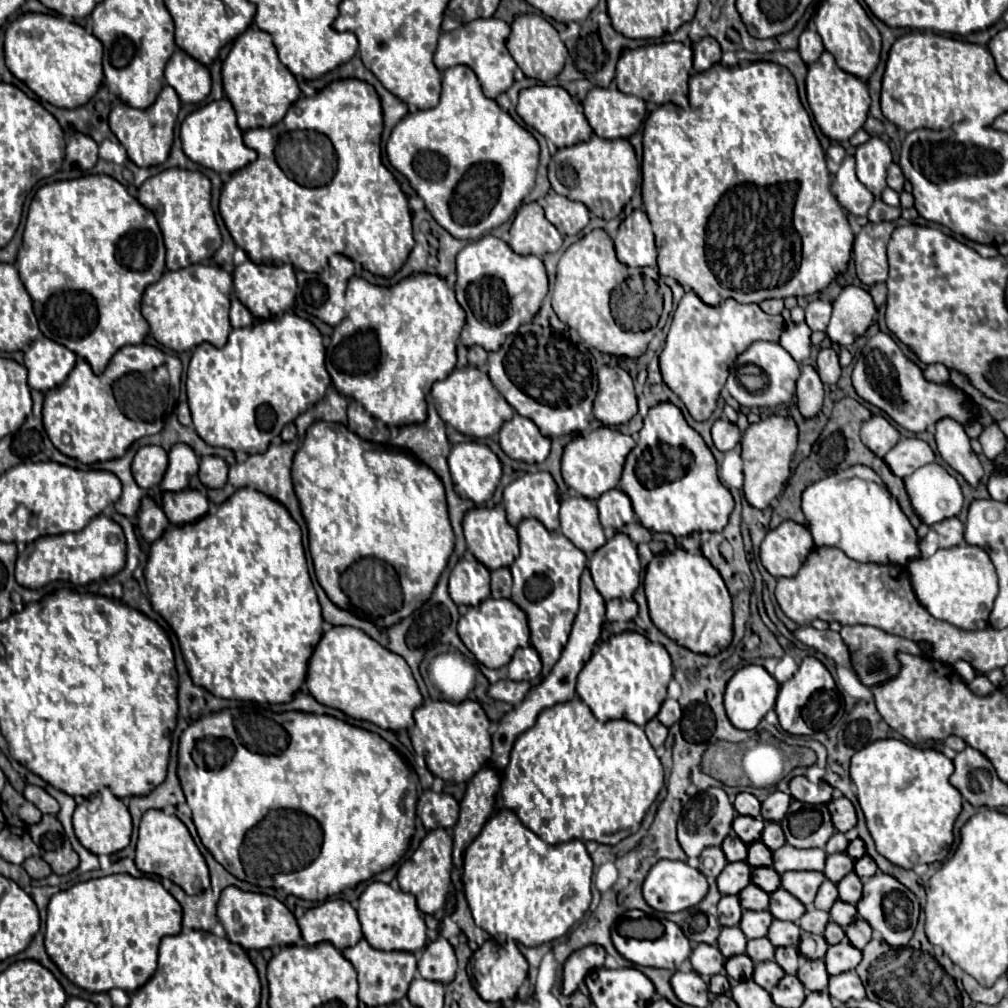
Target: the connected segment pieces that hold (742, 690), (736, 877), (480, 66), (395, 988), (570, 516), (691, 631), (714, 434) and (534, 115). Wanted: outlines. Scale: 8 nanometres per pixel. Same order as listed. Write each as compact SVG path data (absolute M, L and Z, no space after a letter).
M745 666L733 674L725 690L725 710L739 730L753 730L775 706L779 682L763 666Z
M729 862L717 878L721 894L739 894L751 884L751 866L747 862Z
M479 18L479 20L467 22L439 36L439 46L437 46L433 62L439 72L457 64L469 66L475 72L477 80L481 82L483 94L487 98L497 98L501 92L507 92L511 88L513 74L517 70L517 64L505 46L509 32L511 32L511 26L499 18Z
M359 940L357 946L345 948L343 956L353 964L357 970L357 980L359 980L359 1000L365 1006L383 1006L401 1000L407 990L411 980L417 974L417 958L409 952L385 952L385 950L375 950L371 948L365 940Z
M583 496L561 500L561 534L585 554L593 554L601 548L605 544L605 534L595 502Z
M683 548L657 554L645 574L645 594L653 624L679 646L697 654L717 656L727 650L733 638L733 607L721 574L703 554L689 554Z
M715 420L713 428L711 428L711 438L713 438L713 444L719 452L729 452L739 444L741 432L729 420Z
M533 86L533 88L521 90L517 114L523 118L527 126L535 128L539 134L551 140L557 148L587 142L593 134L593 130L589 128L589 122L583 116L583 110L577 108L575 100L561 86Z

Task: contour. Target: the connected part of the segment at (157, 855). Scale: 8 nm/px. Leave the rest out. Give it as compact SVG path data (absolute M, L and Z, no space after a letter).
M149 810L141 818L135 864L143 874L155 874L155 876L173 880L189 896L201 894L209 888L207 864L205 864L199 848L195 846L187 826L177 816L169 816L165 812Z

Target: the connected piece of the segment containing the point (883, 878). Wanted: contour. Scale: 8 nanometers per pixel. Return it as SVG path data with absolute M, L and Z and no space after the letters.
M880 870L869 880L863 880L863 898L859 900L857 910L871 924L873 930L881 932L883 940L893 948L903 948L911 940L919 918L919 902L915 894L899 880L889 874L883 874Z

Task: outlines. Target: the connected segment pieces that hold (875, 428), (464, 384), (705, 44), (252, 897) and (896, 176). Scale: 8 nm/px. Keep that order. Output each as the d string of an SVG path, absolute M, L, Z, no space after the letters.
M873 416L863 424L863 444L883 458L897 442L899 442L899 432L883 418L883 416Z
M465 366L455 368L445 380L433 384L433 404L441 416L441 420L453 426L457 432L473 436L473 438L487 438L501 430L505 420L513 418L513 408L507 404L505 398L495 390L489 376L477 368Z
M711 36L693 44L693 68L695 72L709 70L713 64L721 62L721 48Z
M229 886L225 888L225 892L221 892L217 916L227 932L227 938L233 944L243 946L243 950L265 950L265 948L281 946L281 944L295 946L301 940L301 932L299 932L295 916L289 912L285 904L281 904L279 900L267 894L243 892L235 886Z
M891 164L889 166L889 172L887 172L887 186L893 188L895 192L901 192L903 190L903 184L905 184L905 178L903 178L903 172L897 164Z

